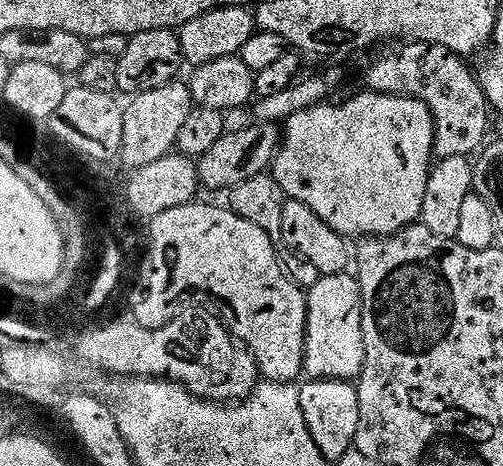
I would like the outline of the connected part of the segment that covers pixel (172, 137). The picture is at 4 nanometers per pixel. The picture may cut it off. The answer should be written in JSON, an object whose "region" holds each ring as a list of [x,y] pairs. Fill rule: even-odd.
{"region":[[[186,81],[167,82],[161,88],[153,88],[144,94],[134,95],[131,103],[123,106],[123,135],[118,157],[127,168],[138,168],[161,160],[176,149],[177,132],[193,109],[191,87]]]}

